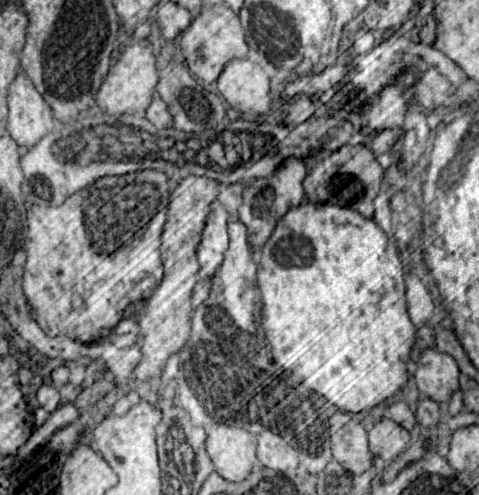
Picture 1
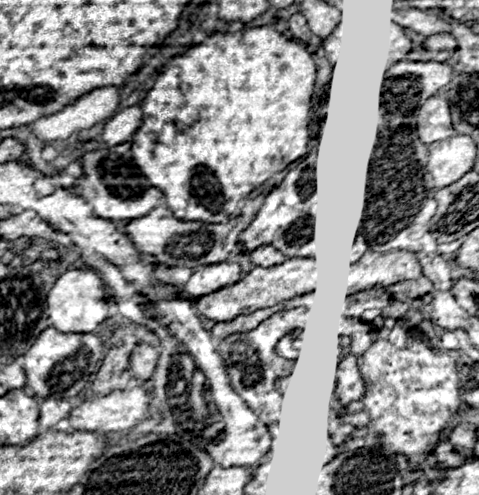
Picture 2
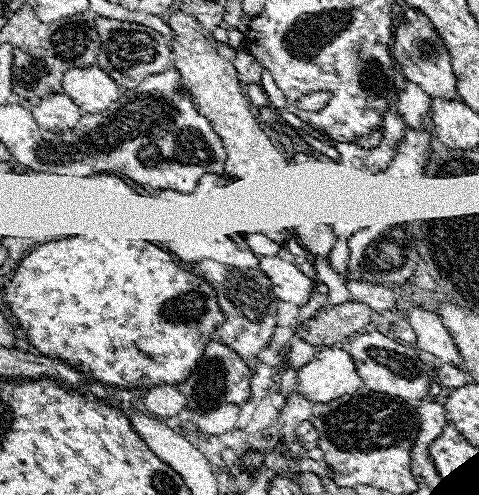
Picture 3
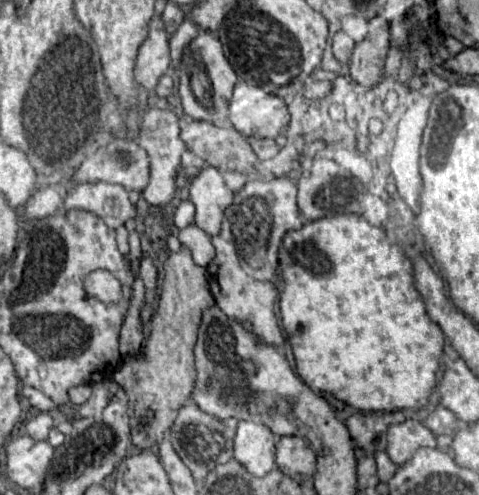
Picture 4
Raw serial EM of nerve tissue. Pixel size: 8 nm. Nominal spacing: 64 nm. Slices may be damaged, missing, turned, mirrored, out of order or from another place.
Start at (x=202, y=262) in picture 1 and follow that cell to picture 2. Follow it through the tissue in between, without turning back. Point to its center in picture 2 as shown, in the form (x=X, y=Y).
(x=211, y=277)

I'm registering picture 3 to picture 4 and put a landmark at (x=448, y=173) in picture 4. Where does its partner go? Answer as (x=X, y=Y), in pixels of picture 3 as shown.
(x=144, y=478)

